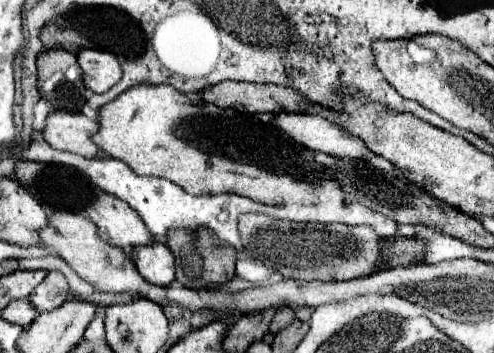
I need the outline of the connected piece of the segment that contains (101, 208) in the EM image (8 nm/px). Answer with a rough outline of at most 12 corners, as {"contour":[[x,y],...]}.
{"contour":[[98,194],[84,214],[112,246],[154,242],[142,218],[112,194]]}

